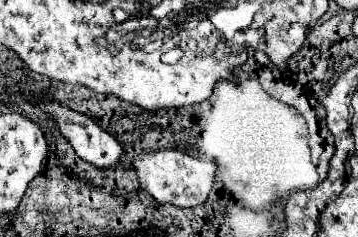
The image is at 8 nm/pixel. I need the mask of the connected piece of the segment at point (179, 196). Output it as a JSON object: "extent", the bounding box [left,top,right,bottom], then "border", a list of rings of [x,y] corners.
{"extent":[134,150,216,208],"border":[[[158,150],[142,154],[134,160],[134,166],[138,170],[140,186],[150,192],[158,204],[172,204],[178,208],[194,208],[206,204],[216,180],[214,162],[202,162],[180,150]]]}

